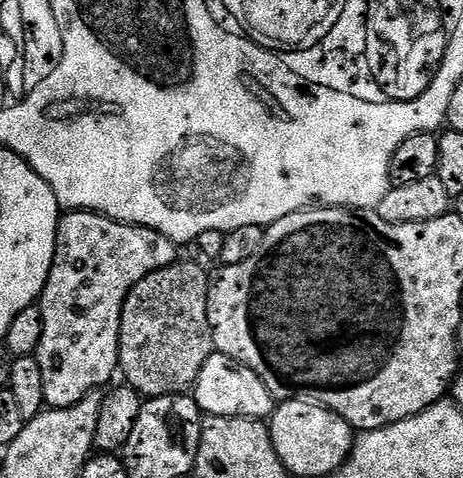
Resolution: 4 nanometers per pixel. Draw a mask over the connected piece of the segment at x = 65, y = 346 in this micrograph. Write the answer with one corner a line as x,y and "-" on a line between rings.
67,211
60,216
55,258
37,302
45,323
37,356
41,363
41,380
45,382
48,410
73,407
89,394
102,390
114,373
116,376
119,369
119,328
125,299
133,286
145,279
145,275
173,264
177,259
175,249
176,242
157,231
126,225
124,221
114,221
102,213

